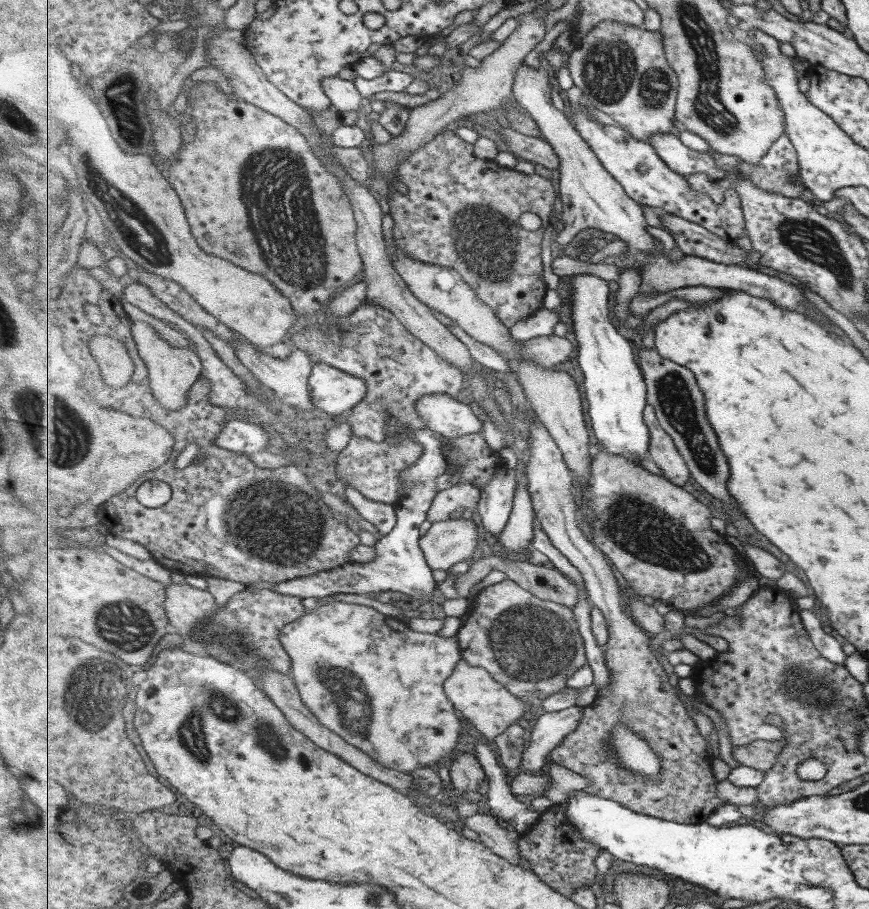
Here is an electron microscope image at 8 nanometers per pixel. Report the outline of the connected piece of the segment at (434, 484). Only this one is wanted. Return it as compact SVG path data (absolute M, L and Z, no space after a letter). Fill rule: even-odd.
M393 420L387 427L389 435L386 440L389 442L398 442L404 438L415 438L417 442L425 448L423 456L412 469L405 469L402 474L404 480L414 480L414 485L407 487L406 497L403 497L393 508L396 509L398 522L389 535L378 539L375 546L377 547L377 558L371 562L355 563L351 562L339 568L329 569L319 574L304 576L285 581L274 583L270 588L279 594L288 594L289 596L300 596L301 598L317 598L326 600L332 594L364 594L374 592L401 592L407 594L421 604L428 604L431 600L435 588L438 588L437 582L433 580L433 569L426 561L425 553L420 545L419 526L427 521L429 509L438 493L438 478L447 470L447 459L443 451L443 443L440 441L439 433L431 429L415 430L411 432L409 428L404 428L403 422ZM401 430L405 430L401 434Z

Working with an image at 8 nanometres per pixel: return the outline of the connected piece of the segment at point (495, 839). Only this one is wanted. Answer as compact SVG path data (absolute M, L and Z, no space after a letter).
M491 813L475 814L462 820L464 826L480 834L480 840L495 854L501 855L513 866L525 866L519 848L520 833L516 829L509 831L499 824L496 816Z

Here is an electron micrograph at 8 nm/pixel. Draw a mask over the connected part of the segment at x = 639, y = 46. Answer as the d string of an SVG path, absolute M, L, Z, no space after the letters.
M601 21L587 33L581 48L571 53L568 64L574 87L582 90L588 103L649 143L656 134L676 134L673 118L676 118L680 78L665 54L664 41L660 30L650 31L619 21Z

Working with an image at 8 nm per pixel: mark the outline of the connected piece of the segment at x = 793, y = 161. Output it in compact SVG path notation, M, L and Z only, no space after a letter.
M783 133L770 148L770 151L762 158L758 164L751 164L746 160L740 162L740 169L742 170L742 177L746 180L751 179L751 182L757 188L763 190L773 191L791 198L799 198L801 192L806 190L804 183L799 183L799 162L797 162L797 152L789 140L787 133Z

